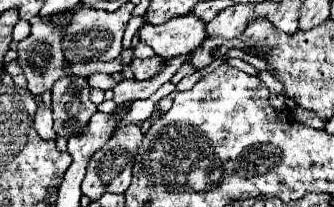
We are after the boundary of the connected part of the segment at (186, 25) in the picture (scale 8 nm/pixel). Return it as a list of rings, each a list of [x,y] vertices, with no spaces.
[[[178,16],[174,20],[168,20],[166,24],[142,26],[136,34],[138,40],[146,46],[150,46],[156,56],[162,56],[164,60],[190,54],[196,48],[200,48],[202,40],[206,38],[204,22],[196,16]]]

